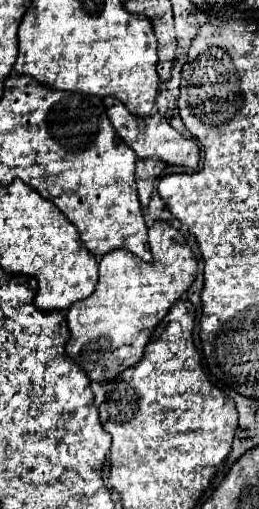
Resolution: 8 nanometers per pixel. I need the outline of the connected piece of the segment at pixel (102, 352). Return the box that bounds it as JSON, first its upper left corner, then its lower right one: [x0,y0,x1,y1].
[65,223,197,385]

